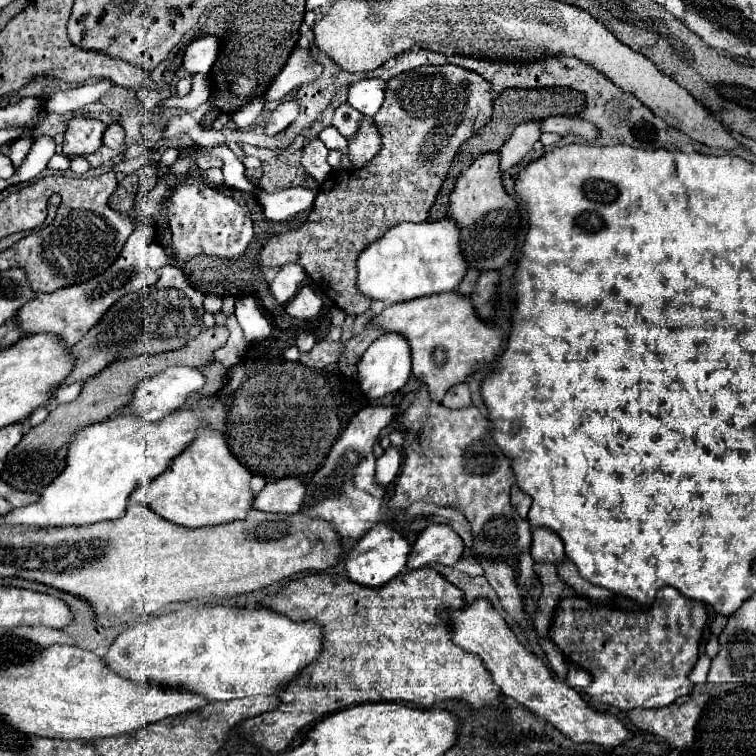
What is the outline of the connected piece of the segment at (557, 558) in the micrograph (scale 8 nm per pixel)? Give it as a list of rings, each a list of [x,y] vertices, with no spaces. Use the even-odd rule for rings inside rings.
[[[534,528],[532,530],[532,558],[534,558],[534,562],[538,562],[538,564],[544,564],[544,562],[548,562],[548,564],[554,564],[554,566],[558,566],[558,564],[562,564],[564,562],[564,544],[562,544],[562,540],[558,538],[558,534],[556,532],[546,532],[546,528]]]

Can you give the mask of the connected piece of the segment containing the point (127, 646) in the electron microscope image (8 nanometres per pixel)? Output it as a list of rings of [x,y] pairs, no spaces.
[[[186,602],[176,612],[156,616],[126,628],[104,656],[106,664],[124,678],[142,684],[180,686],[208,700],[234,700],[248,696],[270,696],[282,690],[322,652],[322,626],[312,620],[290,620],[272,608],[240,608],[226,604],[196,604]]]

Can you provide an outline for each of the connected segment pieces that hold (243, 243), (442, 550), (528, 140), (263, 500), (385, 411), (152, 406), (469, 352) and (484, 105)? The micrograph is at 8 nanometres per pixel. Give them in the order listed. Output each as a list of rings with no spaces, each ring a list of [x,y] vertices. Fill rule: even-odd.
[[[188,178],[186,182],[178,182],[174,194],[164,202],[164,206],[170,220],[172,248],[178,264],[186,264],[200,254],[236,260],[244,254],[254,236],[250,210],[236,204],[230,196],[207,186],[202,180]]]
[[[430,524],[414,542],[408,570],[416,570],[428,564],[446,564],[454,566],[464,550],[462,538],[446,524]]]
[[[538,120],[520,124],[498,152],[500,154],[500,172],[506,172],[508,168],[516,166],[526,154],[530,154],[532,146],[538,138],[540,138],[540,122]]]
[[[286,478],[286,480],[274,480],[268,482],[254,498],[254,508],[262,512],[274,512],[274,514],[294,514],[304,504],[304,484]]]
[[[366,406],[362,408],[348,424],[344,434],[338,438],[334,448],[330,450],[328,464],[322,464],[326,468],[320,468],[322,480],[326,478],[326,484],[312,484],[312,494],[306,496],[306,504],[302,508],[304,514],[310,514],[314,518],[322,518],[328,524],[334,526],[340,540],[358,538],[362,536],[372,524],[376,522],[390,522],[388,516],[388,500],[386,490],[374,482],[374,454],[372,446],[384,426],[388,426],[394,420],[394,408],[392,406]]]
[[[168,368],[166,372],[146,380],[134,394],[132,406],[134,414],[156,422],[178,410],[190,394],[204,386],[204,374],[198,368]]]
[[[442,292],[440,296],[426,296],[406,304],[392,304],[382,314],[368,322],[370,328],[382,334],[400,334],[410,344],[412,372],[424,382],[432,396],[440,402],[448,388],[464,382],[476,364],[488,364],[500,350],[502,332],[486,326],[474,314],[468,296],[456,292]]]
[[[452,64],[420,66],[388,80],[384,104],[373,116],[382,134],[380,154],[360,170],[330,174],[308,220],[298,230],[268,238],[254,264],[266,268],[298,264],[340,310],[352,316],[366,312],[370,300],[356,288],[358,254],[396,224],[426,220],[456,150],[492,116],[490,90],[480,74]]]

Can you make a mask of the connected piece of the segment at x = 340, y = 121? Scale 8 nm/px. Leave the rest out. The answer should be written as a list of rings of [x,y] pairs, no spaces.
[[[342,104],[340,108],[336,108],[334,118],[332,118],[332,126],[346,138],[354,138],[356,130],[358,130],[358,120],[360,120],[360,112],[354,110],[350,104]]]

